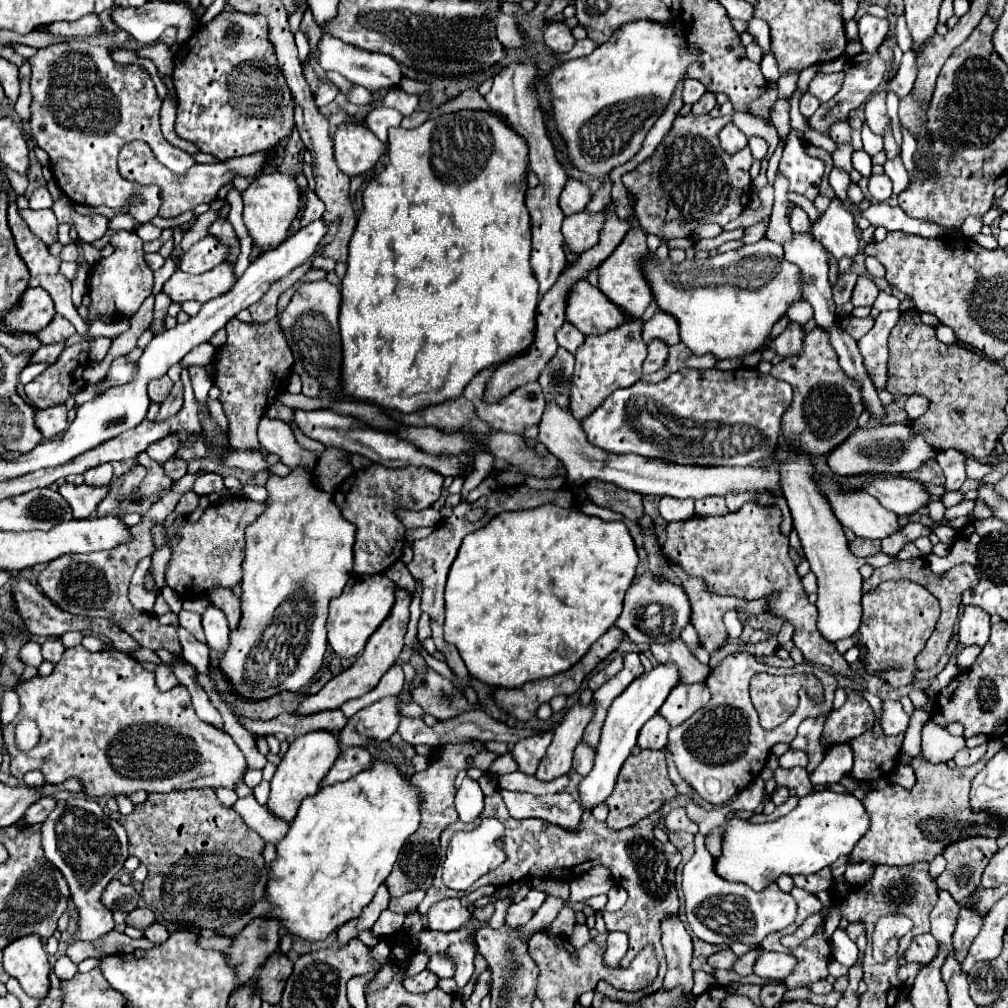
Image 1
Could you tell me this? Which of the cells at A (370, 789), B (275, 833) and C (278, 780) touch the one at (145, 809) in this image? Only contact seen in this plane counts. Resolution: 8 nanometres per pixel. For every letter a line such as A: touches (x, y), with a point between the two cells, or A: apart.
A: touches (267, 882)
B: touches (248, 825)
C: apart

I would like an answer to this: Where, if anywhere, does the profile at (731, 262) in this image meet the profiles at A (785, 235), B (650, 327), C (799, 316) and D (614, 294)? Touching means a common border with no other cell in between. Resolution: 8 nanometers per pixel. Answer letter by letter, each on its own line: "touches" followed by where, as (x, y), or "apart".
A: touches (774, 241)
B: touches (676, 320)
C: touches (792, 304)
D: touches (646, 277)

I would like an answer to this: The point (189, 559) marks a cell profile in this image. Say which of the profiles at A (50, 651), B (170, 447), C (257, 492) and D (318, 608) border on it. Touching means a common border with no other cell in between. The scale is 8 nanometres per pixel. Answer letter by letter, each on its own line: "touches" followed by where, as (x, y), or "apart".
A: apart
B: apart
C: touches (250, 499)
D: touches (245, 541)

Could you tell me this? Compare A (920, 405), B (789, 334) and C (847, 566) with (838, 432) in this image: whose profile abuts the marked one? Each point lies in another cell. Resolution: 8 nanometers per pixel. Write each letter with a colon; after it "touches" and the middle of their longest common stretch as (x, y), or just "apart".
A: apart
B: touches (799, 352)
C: touches (797, 449)

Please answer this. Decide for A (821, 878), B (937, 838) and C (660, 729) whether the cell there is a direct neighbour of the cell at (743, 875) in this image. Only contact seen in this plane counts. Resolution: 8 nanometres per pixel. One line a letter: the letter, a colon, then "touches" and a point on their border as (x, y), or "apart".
A: touches (811, 873)
B: touches (866, 831)
C: apart

